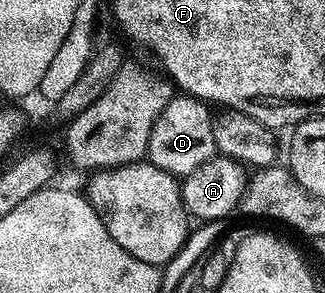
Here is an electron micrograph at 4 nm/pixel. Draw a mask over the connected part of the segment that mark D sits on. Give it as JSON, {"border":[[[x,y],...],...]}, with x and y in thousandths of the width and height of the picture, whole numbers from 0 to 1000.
{"border":[[[538,328],[505,369],[465,444],[455,549],[489,567],[505,587],[538,601],[569,601],[649,553],[674,522],[658,440],[665,403],[646,392],[649,365],[637,352],[582,328]]]}

